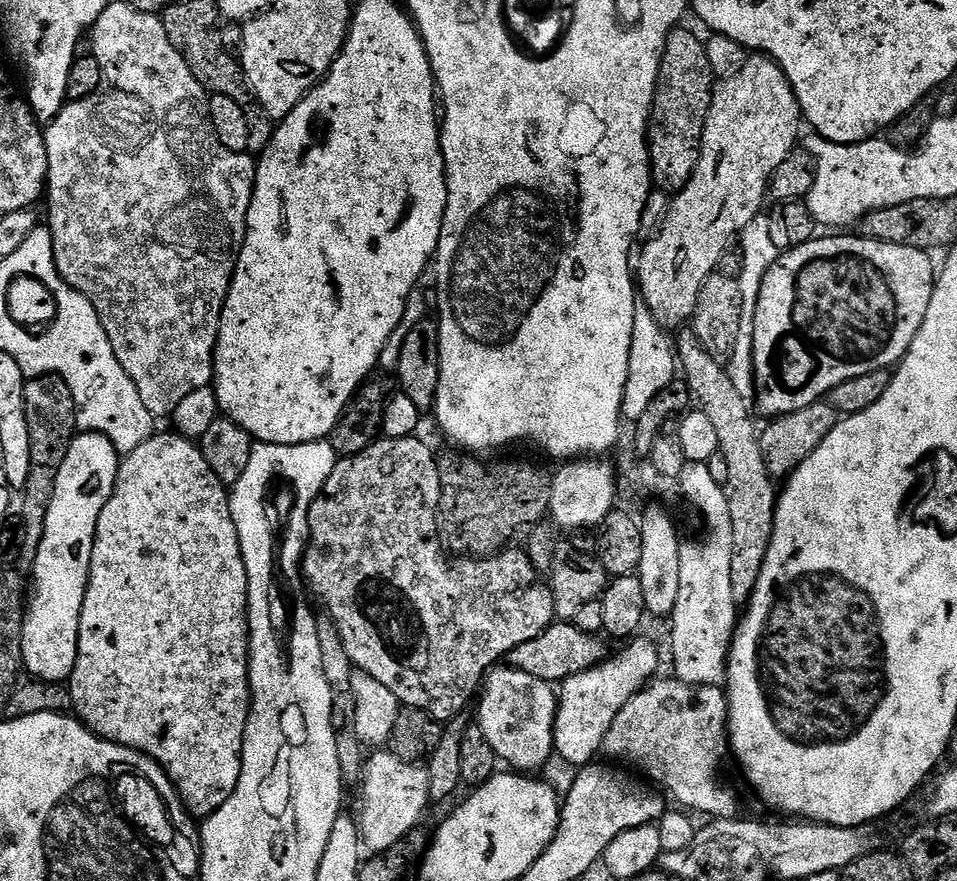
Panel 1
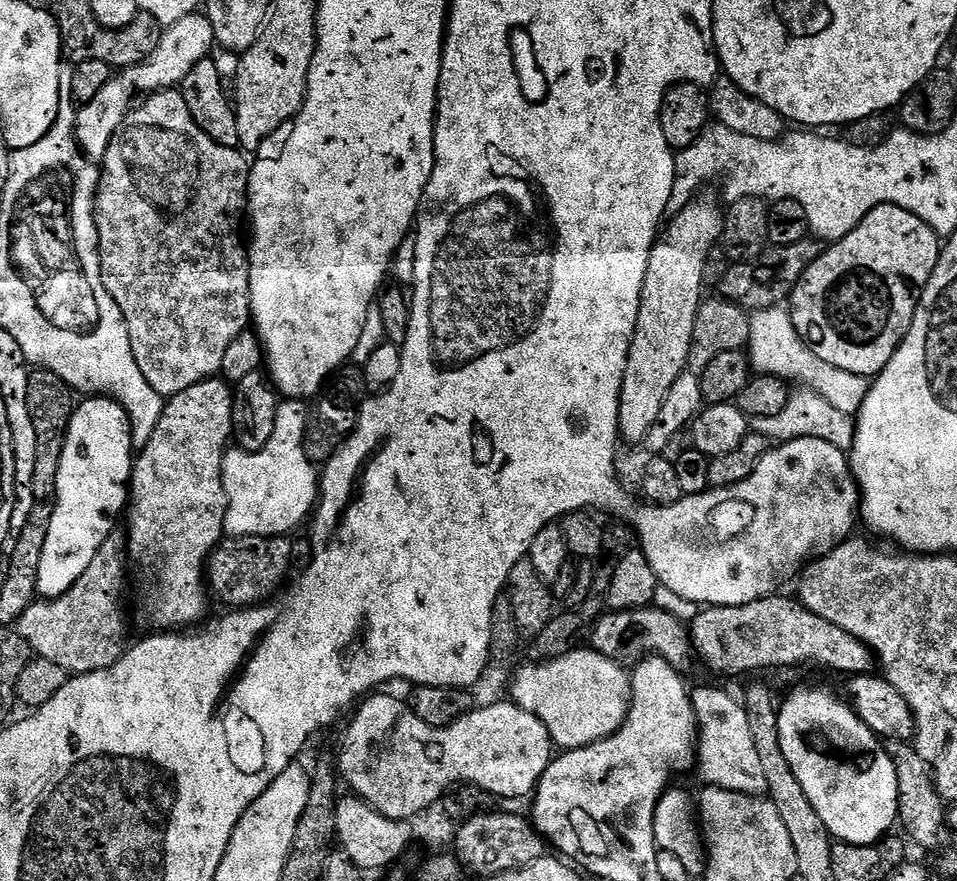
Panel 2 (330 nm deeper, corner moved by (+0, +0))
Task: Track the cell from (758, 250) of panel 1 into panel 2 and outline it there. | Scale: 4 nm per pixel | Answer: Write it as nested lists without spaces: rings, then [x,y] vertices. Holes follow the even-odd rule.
[[[776,305],[755,309],[749,320],[751,332],[746,353],[750,359],[751,369],[755,373],[783,380],[794,380],[798,382],[796,384],[804,385],[807,389],[818,393],[840,412],[851,416],[859,413],[870,387],[869,379],[862,375],[852,374],[848,370],[839,369],[830,362],[824,362],[822,358],[810,351],[804,340],[797,334],[787,307]]]

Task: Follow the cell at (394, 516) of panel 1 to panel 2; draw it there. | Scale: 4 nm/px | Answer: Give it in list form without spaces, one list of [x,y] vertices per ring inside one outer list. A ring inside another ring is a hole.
[[[234,536],[221,540],[206,565],[206,587],[209,593],[215,599],[217,596],[222,603],[229,604],[227,607],[232,610],[251,608],[271,600],[289,579],[288,559],[292,556],[290,541],[288,538],[263,536]]]

